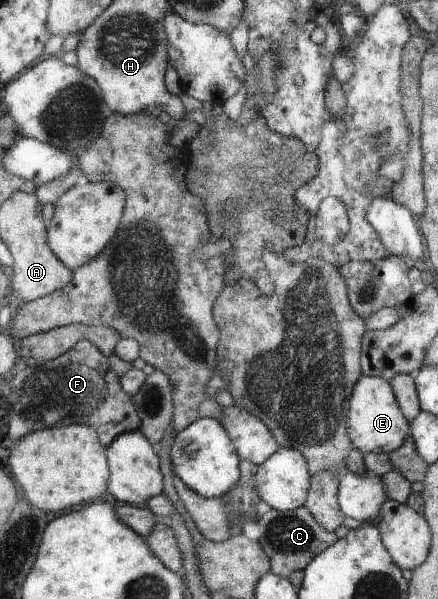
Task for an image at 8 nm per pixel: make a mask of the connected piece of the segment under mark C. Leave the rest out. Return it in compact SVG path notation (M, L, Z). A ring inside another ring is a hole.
M305 505L290 512L269 510L258 523L263 532L259 542L270 558L271 572L284 578L289 578L293 572L304 570L317 554L338 540L337 534L323 530L315 522L315 518L309 514Z

